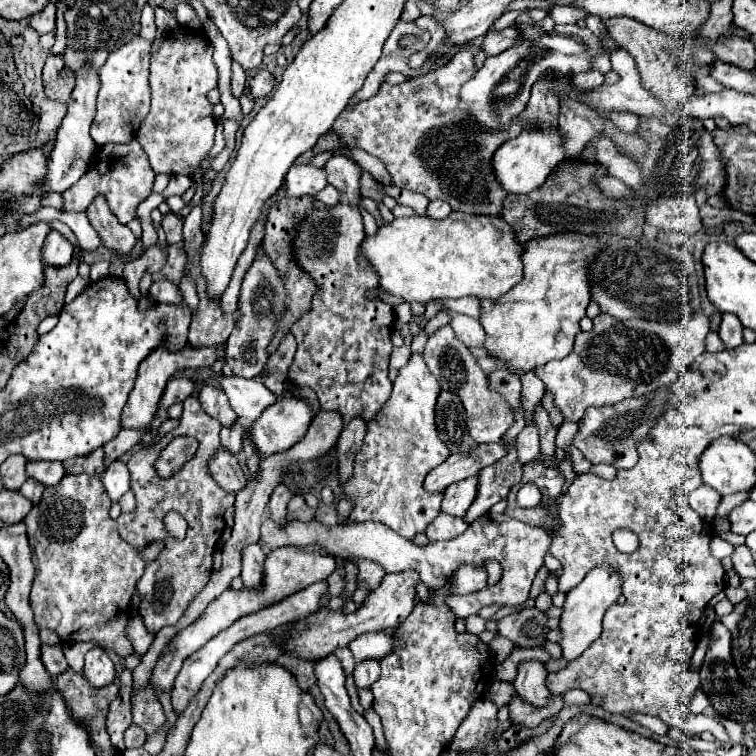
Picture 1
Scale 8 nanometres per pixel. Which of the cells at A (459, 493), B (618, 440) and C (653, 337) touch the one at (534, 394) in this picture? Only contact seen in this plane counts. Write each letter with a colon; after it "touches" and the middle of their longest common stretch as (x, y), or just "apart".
A: apart
B: apart
C: touches (540, 379)

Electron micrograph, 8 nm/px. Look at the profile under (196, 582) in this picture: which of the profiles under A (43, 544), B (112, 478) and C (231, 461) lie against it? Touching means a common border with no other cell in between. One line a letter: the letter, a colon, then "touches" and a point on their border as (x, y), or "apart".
A: touches (140, 546)
B: touches (129, 474)
C: touches (213, 477)

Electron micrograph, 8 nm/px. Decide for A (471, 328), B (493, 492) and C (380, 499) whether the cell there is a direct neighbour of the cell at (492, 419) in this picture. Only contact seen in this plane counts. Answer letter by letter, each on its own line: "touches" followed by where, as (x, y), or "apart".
A: touches (458, 337)
B: touches (510, 424)
C: touches (431, 371)

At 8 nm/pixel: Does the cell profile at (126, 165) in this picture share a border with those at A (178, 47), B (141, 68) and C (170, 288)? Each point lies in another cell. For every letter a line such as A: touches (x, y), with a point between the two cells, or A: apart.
A: touches (146, 155)
B: touches (117, 143)
C: apart

